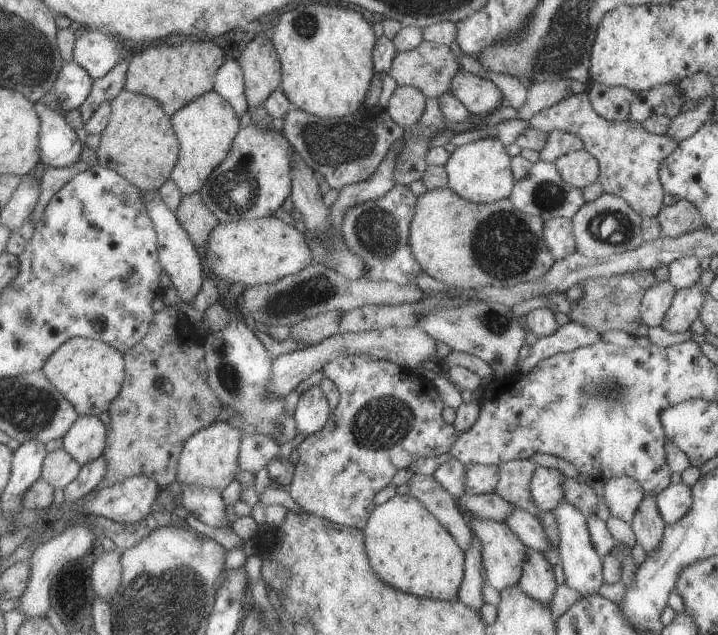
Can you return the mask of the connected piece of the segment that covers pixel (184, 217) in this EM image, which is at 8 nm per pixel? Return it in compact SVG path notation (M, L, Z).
M199 191L183 195L175 213L192 242L199 249L204 249L210 232L214 230L219 220L206 208Z

